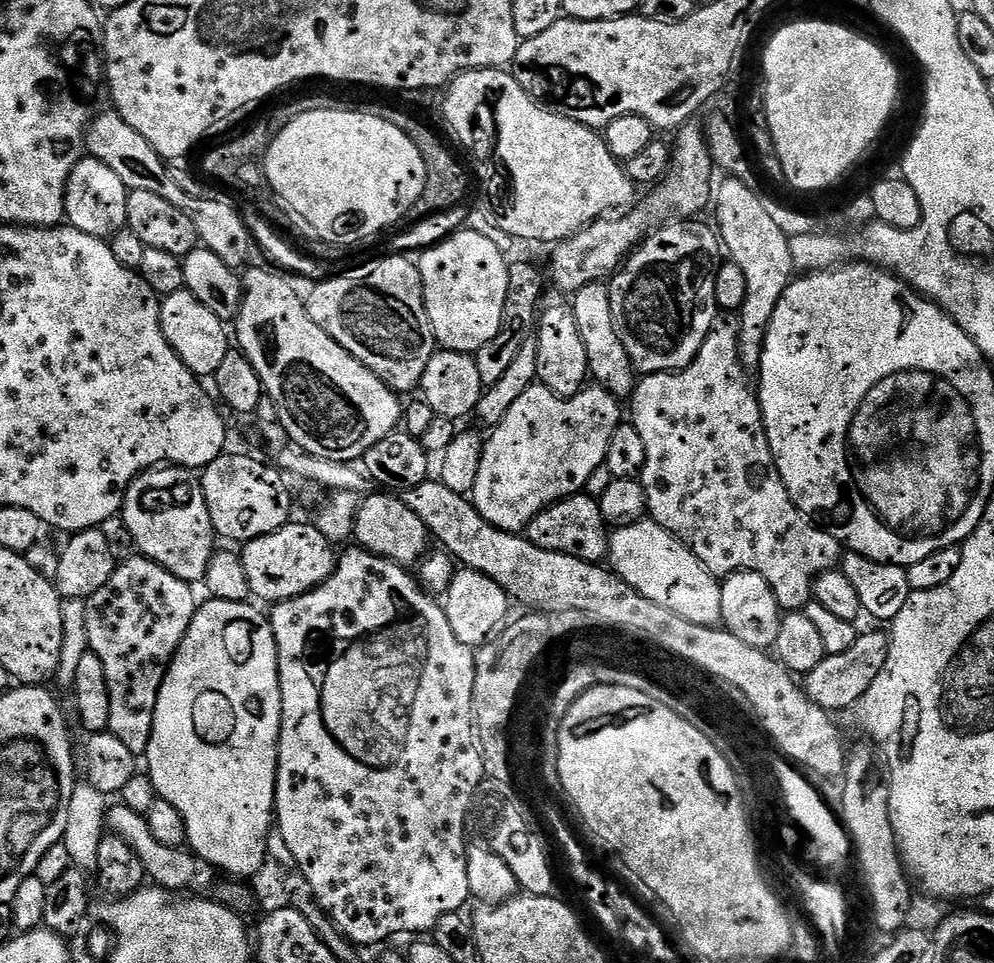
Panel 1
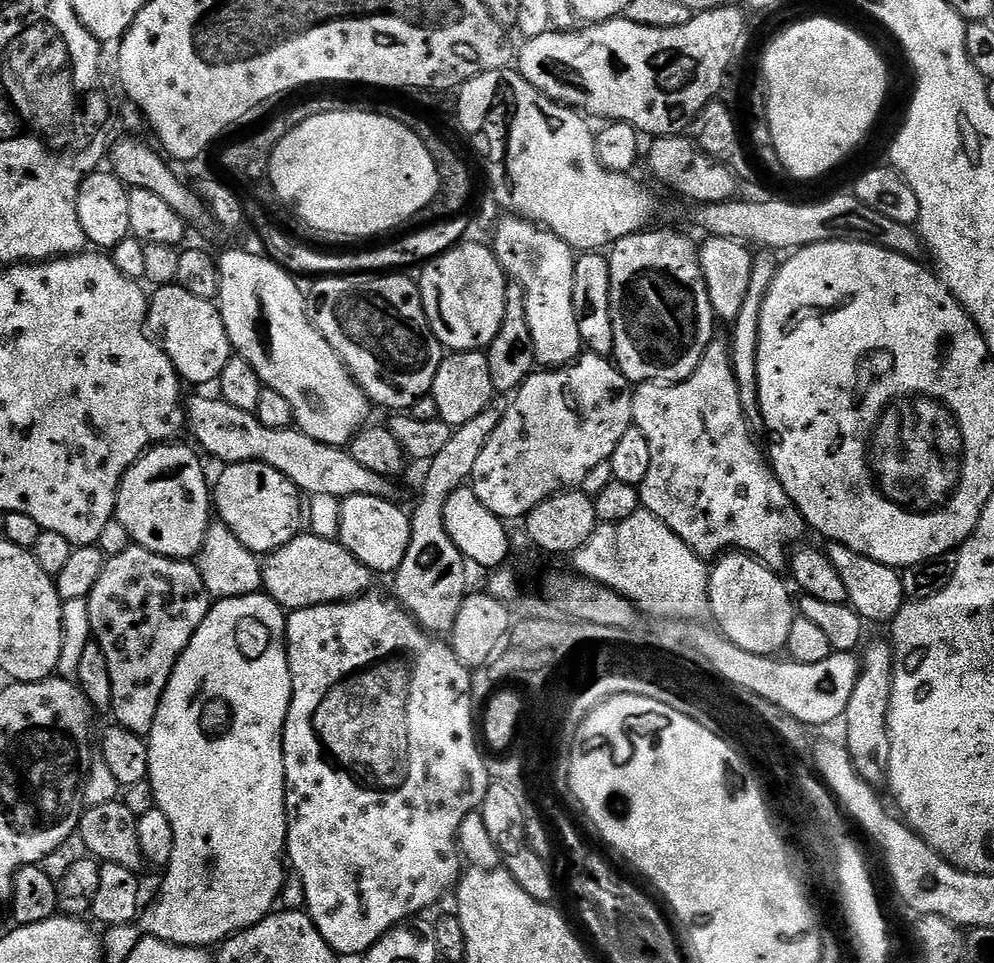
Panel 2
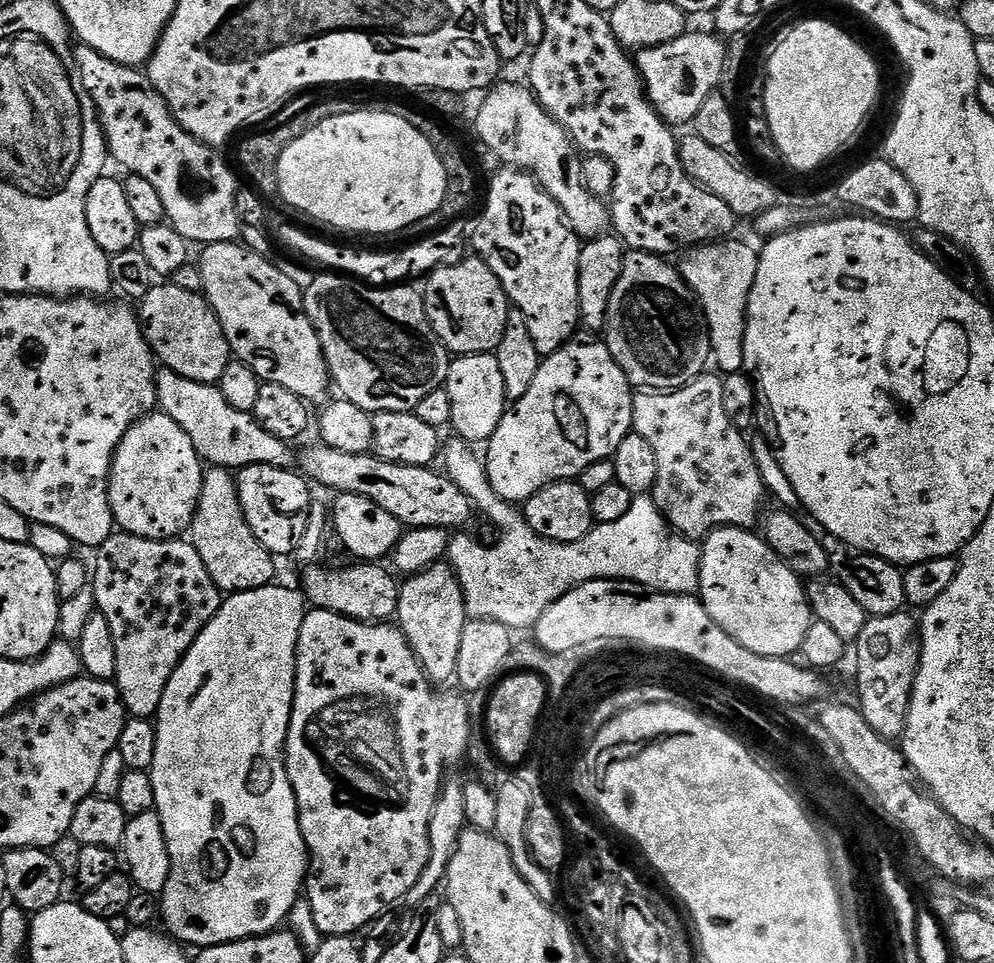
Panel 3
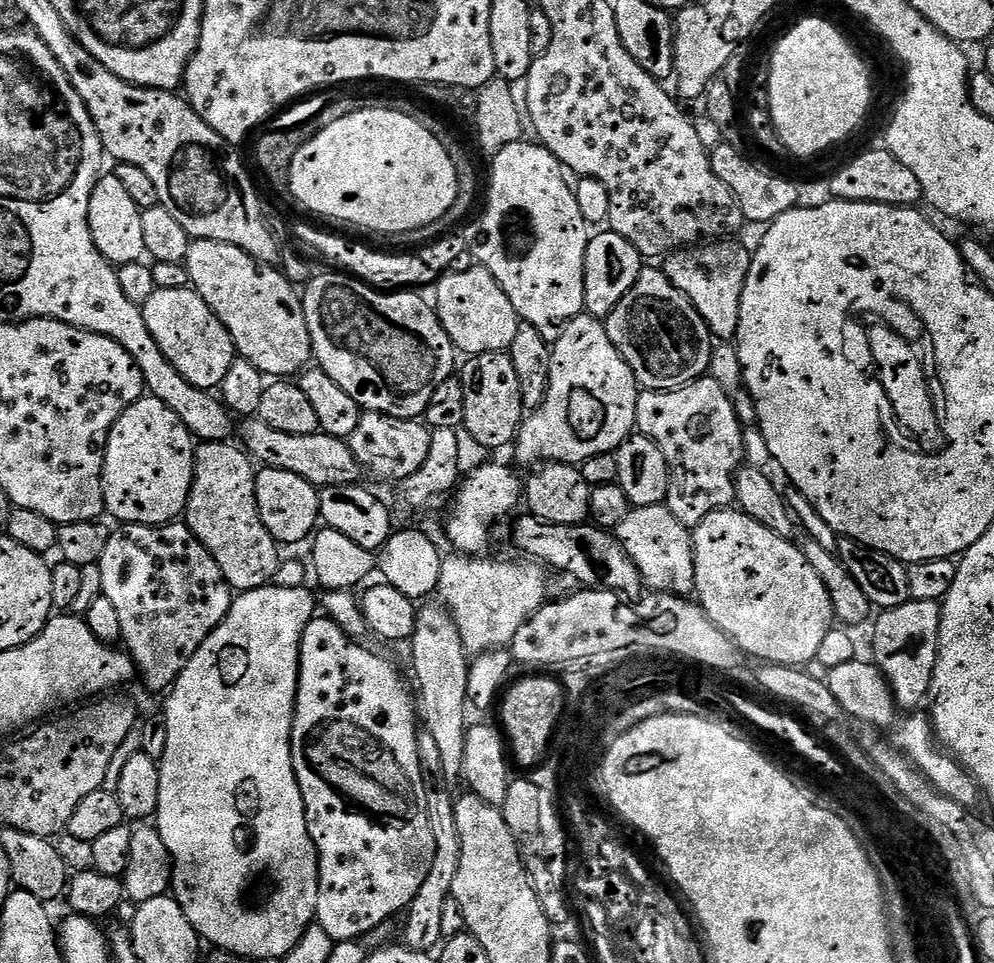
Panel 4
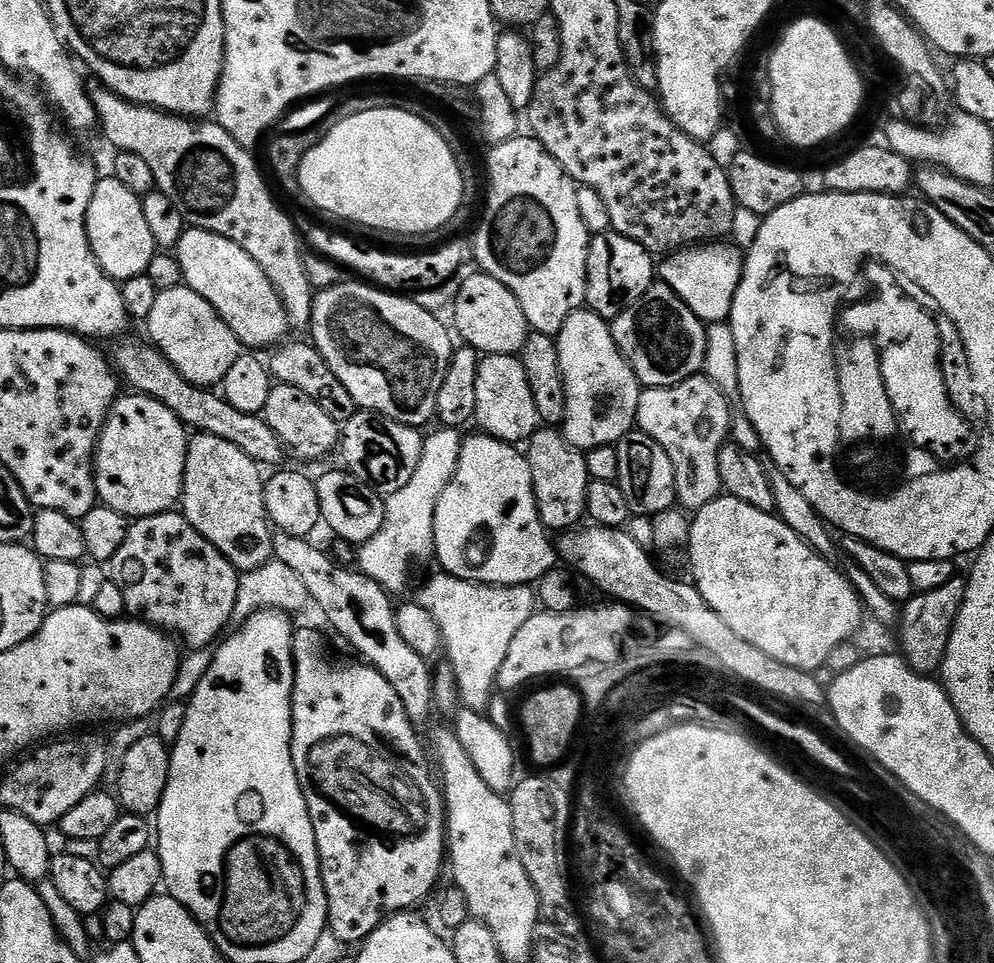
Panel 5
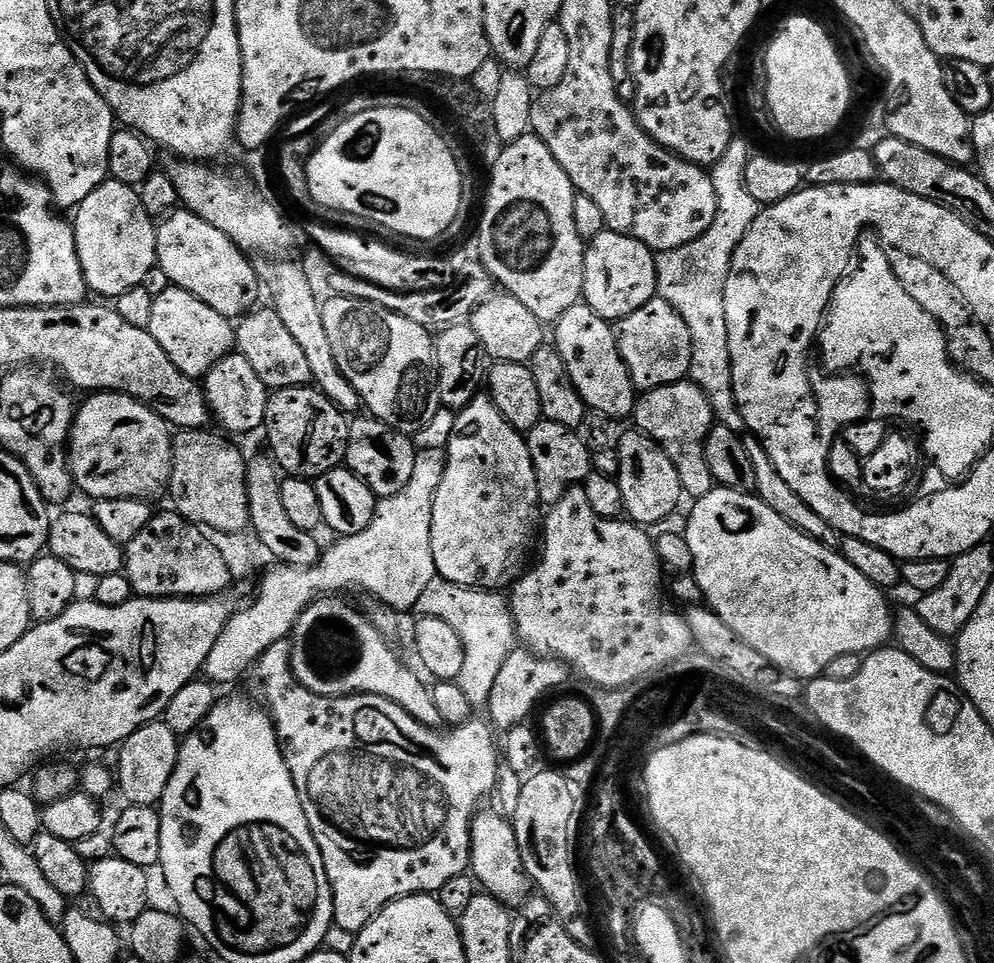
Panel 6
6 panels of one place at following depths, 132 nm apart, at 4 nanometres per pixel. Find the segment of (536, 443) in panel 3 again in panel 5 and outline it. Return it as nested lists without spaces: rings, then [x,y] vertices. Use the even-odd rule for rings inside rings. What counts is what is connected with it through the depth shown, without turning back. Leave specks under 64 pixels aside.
[[[581,310],[570,314],[570,318],[566,318],[555,341],[558,346],[558,362],[562,366],[564,393],[566,394],[566,414],[562,425],[564,439],[581,450],[607,444],[614,446],[626,433],[633,431],[642,385],[628,364],[627,358],[618,350],[614,342],[611,323],[602,319],[597,312]]]

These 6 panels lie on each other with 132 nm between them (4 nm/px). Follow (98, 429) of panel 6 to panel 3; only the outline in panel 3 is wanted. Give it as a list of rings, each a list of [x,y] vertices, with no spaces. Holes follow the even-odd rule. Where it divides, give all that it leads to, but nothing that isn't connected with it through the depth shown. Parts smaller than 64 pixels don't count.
[[[149,412],[128,429],[112,459],[108,501],[115,527],[151,540],[183,537],[191,529],[205,471],[190,434],[165,412]]]

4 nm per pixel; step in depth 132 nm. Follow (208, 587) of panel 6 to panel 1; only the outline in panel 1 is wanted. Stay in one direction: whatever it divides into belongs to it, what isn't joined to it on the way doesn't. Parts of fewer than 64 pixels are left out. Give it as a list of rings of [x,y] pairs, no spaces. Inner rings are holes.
[[[133,554],[129,560],[121,559],[114,574],[110,574],[110,582],[106,582],[98,594],[89,596],[86,601],[88,647],[98,662],[102,662],[102,670],[106,670],[106,686],[110,690],[110,722],[107,731],[112,732],[114,738],[118,738],[118,742],[122,742],[122,746],[126,746],[126,750],[138,758],[143,757],[150,746],[160,687],[198,607],[198,599],[192,593],[192,588],[189,581],[170,574],[170,570],[158,566],[158,562]]]

